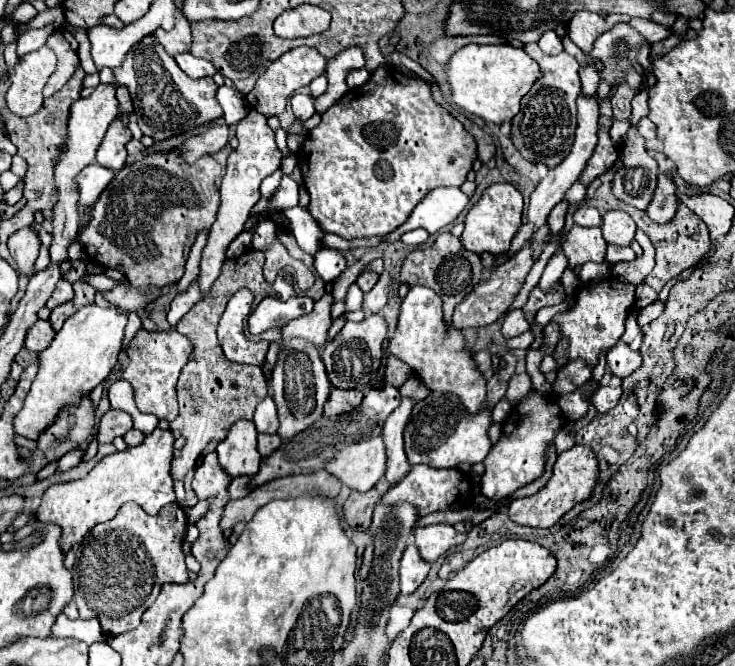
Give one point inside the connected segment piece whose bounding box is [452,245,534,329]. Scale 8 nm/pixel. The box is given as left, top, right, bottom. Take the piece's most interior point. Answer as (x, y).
(491, 297)

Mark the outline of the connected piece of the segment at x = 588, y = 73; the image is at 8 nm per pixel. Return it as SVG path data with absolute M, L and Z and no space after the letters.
M590 59L590 65L588 65L588 67L580 69L580 79L582 79L582 91L584 91L586 95L594 95L596 89L598 89L600 77L598 77L598 73L596 73L596 69L594 69L592 59Z

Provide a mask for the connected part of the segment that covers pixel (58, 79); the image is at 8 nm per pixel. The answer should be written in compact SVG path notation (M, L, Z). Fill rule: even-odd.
M56 29L54 35L50 35L48 47L54 49L56 57L58 57L58 67L52 73L48 85L44 87L44 97L54 95L76 71L78 67L78 41L66 31L66 29Z

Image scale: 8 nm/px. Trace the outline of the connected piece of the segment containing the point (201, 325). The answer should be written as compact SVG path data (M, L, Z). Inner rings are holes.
M246 251L244 255L236 259L226 259L222 265L220 279L214 281L212 291L204 301L200 301L196 307L192 307L176 325L176 331L186 335L194 343L194 355L190 363L182 369L178 379L178 403L180 403L180 415L170 423L170 429L180 429L182 437L186 439L186 445L180 449L178 459L172 461L172 477L184 479L186 471L194 467L198 455L202 449L214 439L222 441L228 433L228 429L238 419L252 419L254 409L260 403L260 399L268 393L268 383L260 367L244 367L236 365L228 359L224 359L222 347L216 339L216 327L218 319L224 313L224 307L228 299L238 289L250 289L254 293L254 307L268 295L274 295L270 285L264 281L262 275L264 265L264 251Z

